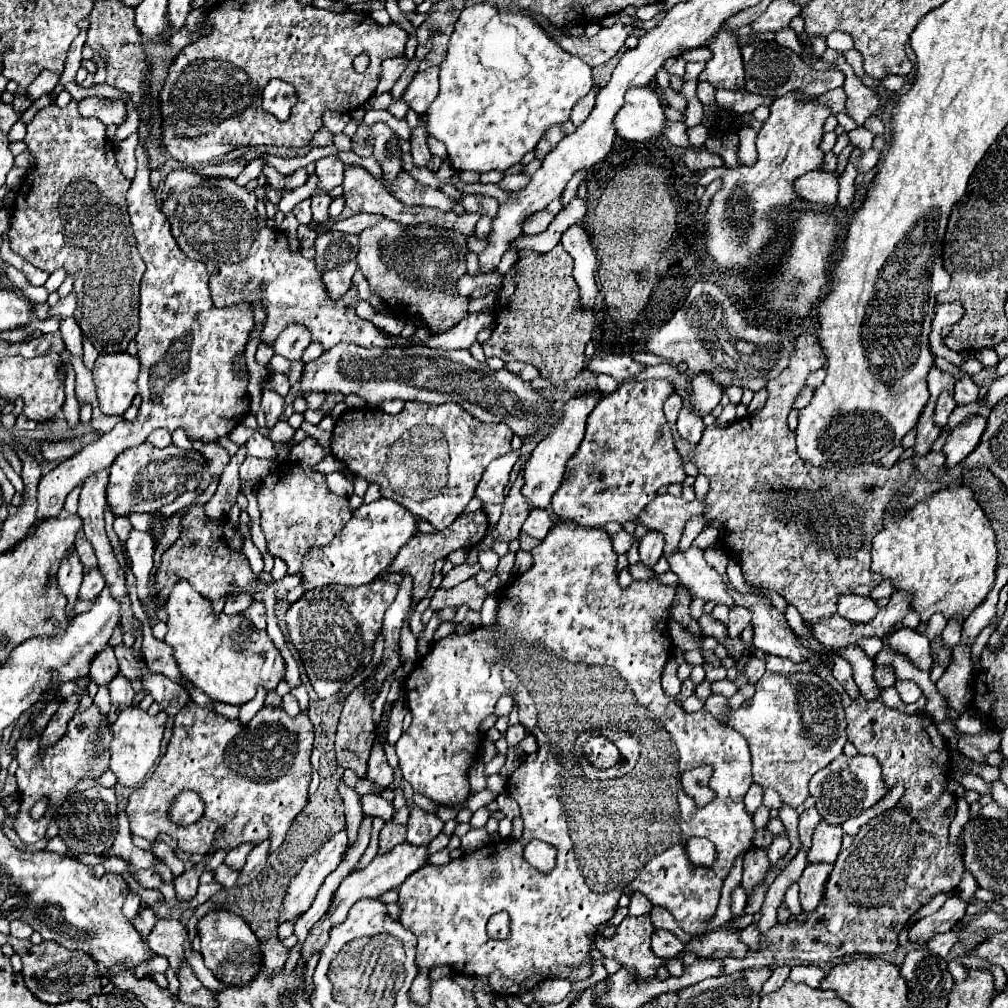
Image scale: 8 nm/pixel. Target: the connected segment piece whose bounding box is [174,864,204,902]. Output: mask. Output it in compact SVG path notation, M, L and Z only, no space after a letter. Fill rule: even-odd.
M198 864L196 868L184 872L180 878L174 880L174 886L176 886L176 900L178 900L178 902L186 902L186 900L192 900L192 898L196 896L198 878L200 878L202 872L204 872L204 866Z

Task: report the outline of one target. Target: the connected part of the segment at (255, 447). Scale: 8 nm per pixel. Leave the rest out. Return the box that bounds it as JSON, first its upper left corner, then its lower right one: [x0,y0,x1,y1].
[246,432,276,460]

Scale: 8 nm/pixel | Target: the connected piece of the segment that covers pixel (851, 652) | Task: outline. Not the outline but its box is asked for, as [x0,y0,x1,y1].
[828,646,880,700]

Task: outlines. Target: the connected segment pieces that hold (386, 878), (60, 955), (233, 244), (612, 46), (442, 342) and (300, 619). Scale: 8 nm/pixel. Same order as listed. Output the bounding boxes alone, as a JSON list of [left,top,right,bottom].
[[302,844,428,958],[8,936,100,1004],[162,170,414,350],[556,16,634,66],[422,312,494,350],[286,578,398,698]]

